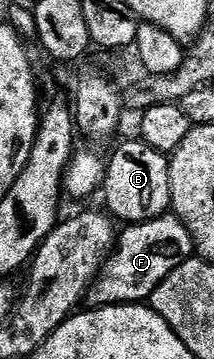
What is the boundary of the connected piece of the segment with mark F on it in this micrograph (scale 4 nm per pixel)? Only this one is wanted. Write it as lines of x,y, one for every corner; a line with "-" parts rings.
168,213
153,221
144,221
126,226
117,239
116,251
110,256
105,271
98,278
100,283
115,283
117,295
129,291
129,300
143,303
150,300
155,290
196,254
196,246
185,222
174,214

